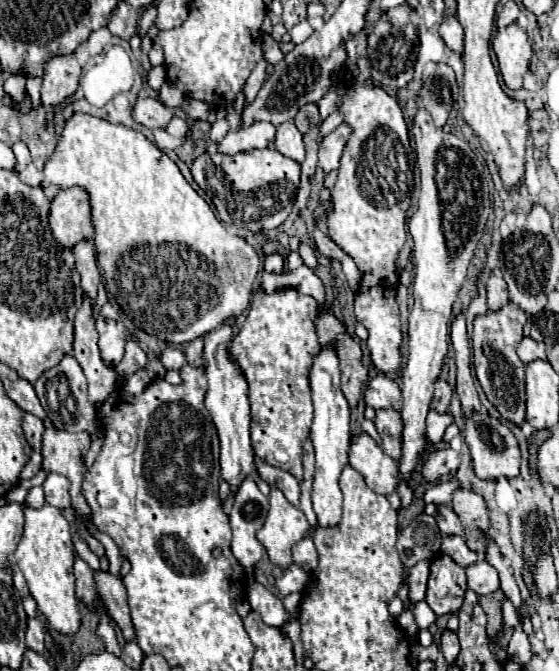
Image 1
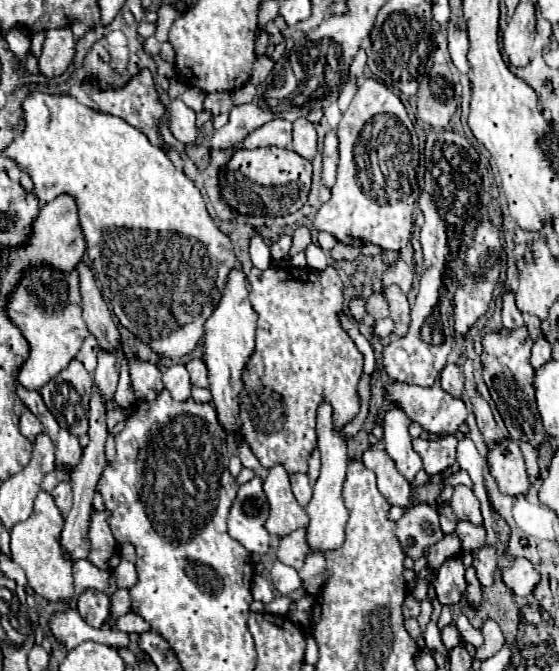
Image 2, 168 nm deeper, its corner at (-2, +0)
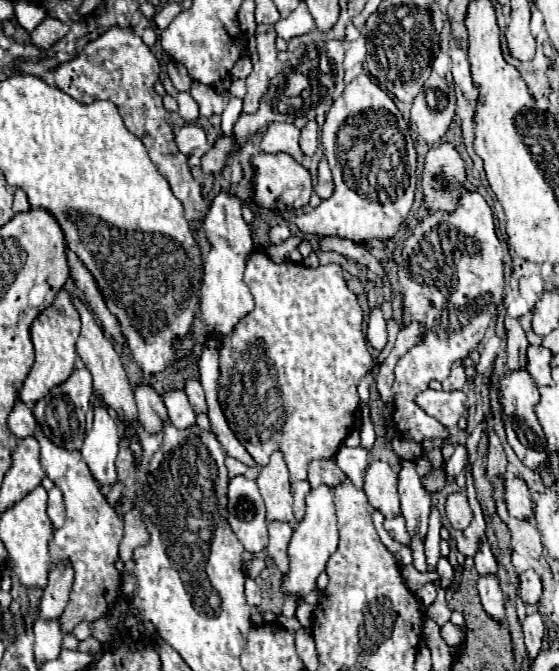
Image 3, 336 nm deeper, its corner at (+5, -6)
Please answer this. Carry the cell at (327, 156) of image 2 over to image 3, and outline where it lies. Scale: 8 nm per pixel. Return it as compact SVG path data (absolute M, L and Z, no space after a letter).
M322 158L320 166L318 166L318 184L314 186L314 192L320 198L330 198L332 192L334 192L334 182L332 182L332 174L330 174L326 158Z

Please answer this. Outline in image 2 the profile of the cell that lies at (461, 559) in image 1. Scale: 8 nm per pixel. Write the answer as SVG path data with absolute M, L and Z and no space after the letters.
M483 546L479 550L463 550L461 554L469 554L473 558L471 566L477 572L477 578L481 582L481 586L491 586L495 576L495 568L497 568L497 554L493 548Z

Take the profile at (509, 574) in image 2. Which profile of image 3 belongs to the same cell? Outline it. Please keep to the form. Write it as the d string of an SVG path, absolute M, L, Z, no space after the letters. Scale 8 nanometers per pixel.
M526 570L520 574L520 596L526 604L538 604L542 596L542 584L534 570Z

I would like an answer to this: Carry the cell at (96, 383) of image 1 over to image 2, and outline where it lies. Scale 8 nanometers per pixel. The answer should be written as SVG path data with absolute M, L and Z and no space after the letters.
M95 384L91 390L91 402L89 402L89 432L87 432L87 436L89 436L89 444L83 448L83 454L81 454L77 466L69 472L71 486L73 486L73 506L69 510L69 514L65 516L65 526L61 532L61 546L63 546L63 550L69 552L71 560L87 558L91 552L89 522L91 522L91 514L93 514L93 496L95 496L95 486L97 486L99 476L101 476L103 466L105 466L105 440L107 440L105 406L103 406L101 394L99 394Z

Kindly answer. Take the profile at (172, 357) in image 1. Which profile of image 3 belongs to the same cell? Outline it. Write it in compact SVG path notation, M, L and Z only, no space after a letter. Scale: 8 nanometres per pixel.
M170 390L168 394L164 394L162 400L168 408L170 422L178 430L186 430L186 428L196 424L196 414L194 414L194 410L192 410L192 406L190 406L190 402L182 390Z

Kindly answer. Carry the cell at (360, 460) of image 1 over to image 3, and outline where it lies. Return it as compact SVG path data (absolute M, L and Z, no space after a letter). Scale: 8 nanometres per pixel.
M372 462L364 476L364 492L374 508L378 508L384 518L396 518L400 514L398 498L398 472L386 462Z

